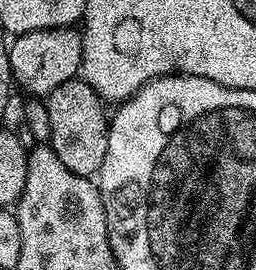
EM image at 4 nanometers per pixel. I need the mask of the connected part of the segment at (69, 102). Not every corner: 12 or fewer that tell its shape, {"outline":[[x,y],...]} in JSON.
{"outline":[[85,78],[45,96],[48,146],[72,173],[97,176],[110,119]]}

